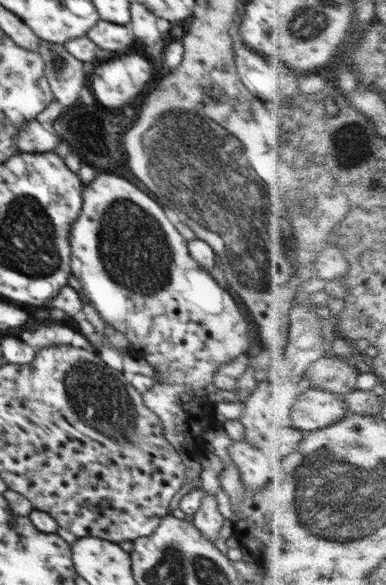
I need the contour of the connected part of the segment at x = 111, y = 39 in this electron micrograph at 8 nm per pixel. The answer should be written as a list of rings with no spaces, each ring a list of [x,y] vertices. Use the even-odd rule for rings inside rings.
[[[102,19],[86,35],[96,46],[112,52],[116,50],[126,52],[132,46],[132,40],[136,40],[129,26],[117,25]]]

